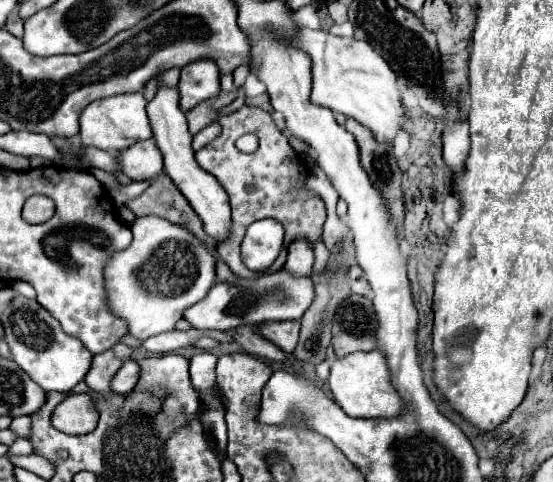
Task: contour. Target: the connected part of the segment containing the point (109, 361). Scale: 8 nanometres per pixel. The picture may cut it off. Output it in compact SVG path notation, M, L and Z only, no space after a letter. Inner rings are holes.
M112 349L104 351L104 353L98 353L92 357L92 367L90 371L86 373L84 381L94 389L94 391L100 391L100 393L110 393L108 389L108 381L112 379L112 375L116 375L116 371L120 369L122 361L114 355Z

